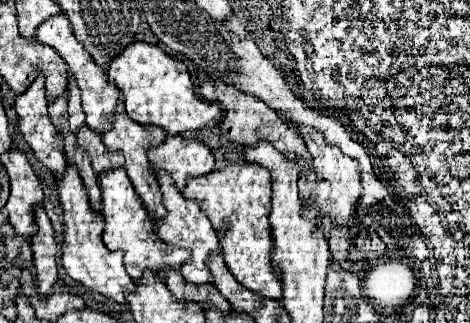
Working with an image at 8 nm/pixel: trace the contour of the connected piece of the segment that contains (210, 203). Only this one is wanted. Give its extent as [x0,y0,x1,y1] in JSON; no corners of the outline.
[184,164,280,300]

